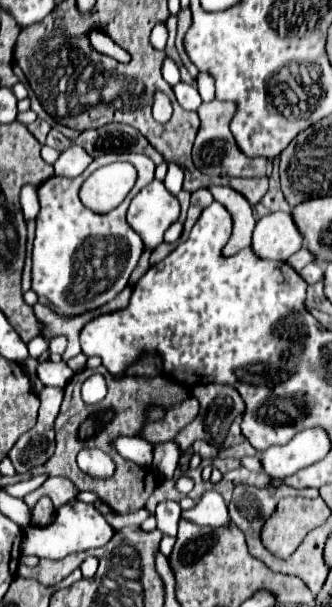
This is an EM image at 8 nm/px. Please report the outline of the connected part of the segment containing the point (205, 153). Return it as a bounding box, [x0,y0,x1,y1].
[194,99,264,178]

